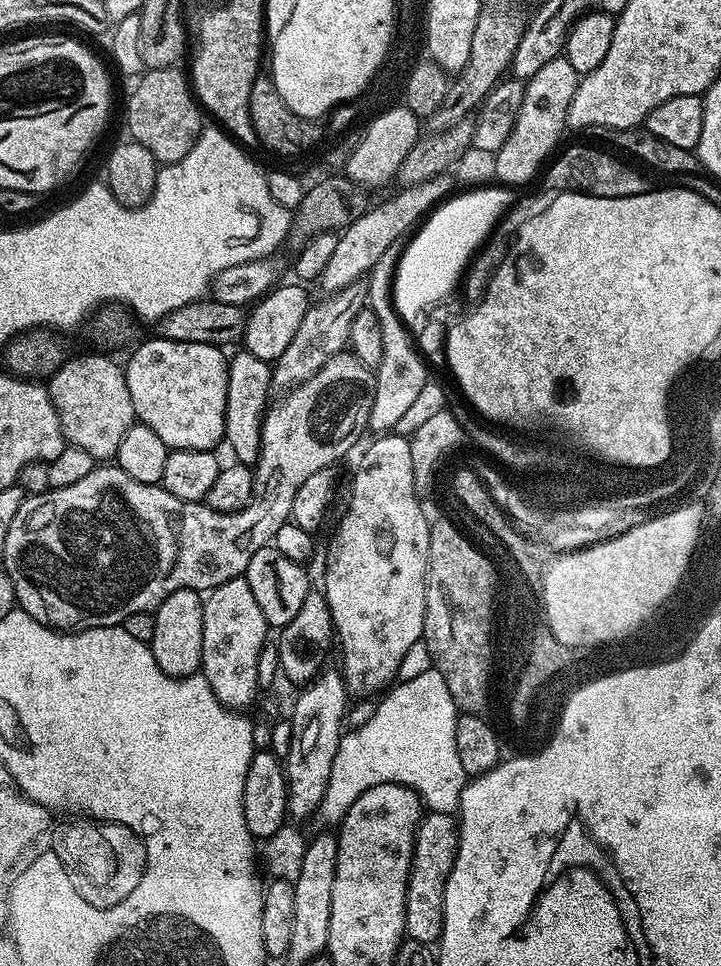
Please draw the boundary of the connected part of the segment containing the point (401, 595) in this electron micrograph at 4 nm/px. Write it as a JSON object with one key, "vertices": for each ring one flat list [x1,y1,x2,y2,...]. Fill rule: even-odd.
{"vertices":[[380,434,375,437,376,441,365,450,356,464,356,473,352,476,352,497,348,500,348,509,328,544,328,561,324,564,324,585,322,591,328,609,332,615,332,627,335,635,340,635,340,652,344,655,344,668,342,675,346,681,349,693,385,691,396,680,396,671,406,656,406,650,414,646,424,635,424,615,426,614,426,566,428,565,428,551,430,550,430,530,428,520,424,517,424,506,421,497,416,493,416,479,414,478,414,462,410,462,409,437,395,434]]}

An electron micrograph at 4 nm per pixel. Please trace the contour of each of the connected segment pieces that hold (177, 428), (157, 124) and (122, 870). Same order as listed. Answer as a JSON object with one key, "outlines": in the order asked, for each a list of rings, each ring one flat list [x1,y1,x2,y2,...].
{"outlines":[[[155,338,156,340,148,340,141,348,136,348,132,352,132,361,126,364,124,368,124,377,126,378,126,386,130,386,130,402,134,402,134,414,136,415,139,423,150,426,150,430,154,430,154,434,158,434,158,438,162,438,162,442,166,442,169,450,174,448,185,448,186,450,206,450,207,452,213,451,217,446,216,443,221,443,224,440,224,419,226,418,226,378,228,377,228,360,223,356,221,349,215,344,203,344,202,342,174,342,173,340,165,340,163,338]],[[179,67,170,68,150,68,147,69,135,81,136,89,132,92,132,97,128,100,128,132,133,141,142,146,146,146,146,150,150,150,150,154,154,154,157,165,163,166,173,164,182,158,186,158,186,154,190,154,190,150,194,146,196,139,200,136,202,121,201,105,197,101,196,93,189,77,179,72]],[[86,807,63,817,61,824,60,834,64,840,52,844,48,853,60,864,67,888,75,892,76,898,100,913,113,911,120,902,131,899,148,875,148,841,143,833,123,820,97,815]]]}

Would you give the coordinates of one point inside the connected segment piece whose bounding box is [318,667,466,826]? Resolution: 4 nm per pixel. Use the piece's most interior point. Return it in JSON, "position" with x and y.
{"position":[408,739]}

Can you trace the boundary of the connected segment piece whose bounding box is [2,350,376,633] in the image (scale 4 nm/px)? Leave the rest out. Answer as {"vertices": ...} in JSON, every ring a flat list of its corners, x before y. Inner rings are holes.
{"vertices":[[345,350,338,353,318,374,306,378,296,388,283,393,284,400,280,400,269,407,262,426,260,435,260,457,256,459,252,468,252,497,248,499,248,505,239,508,236,512,215,512,203,502,186,502,182,498,174,498,160,484,147,484,146,482,134,482,120,468,115,466,98,466,86,478,74,482,74,486,62,486,51,490,43,490,37,496,25,495,20,504,18,514,14,514,12,524,6,534,6,546,2,550,4,556,3,571,7,572,10,582,16,591,16,602,19,611,30,614,38,622,42,622,47,628,55,628,57,632,84,632,87,628,114,628,123,625,124,620,131,618,135,612,151,613,162,601,174,590,189,588,201,594,207,594,212,589,222,586,222,582,230,582,230,578,238,578,245,575,250,566,250,558,258,554,258,550,269,547,273,543,276,533,284,523,290,520,292,507,294,506,294,494,302,487,302,482,310,478,310,474,318,474,318,470,332,468,336,463,355,446,363,432,369,431,368,419,370,418,370,406,374,406,374,390,376,389,376,377,373,369,364,365,360,359,352,355,351,351]]}

